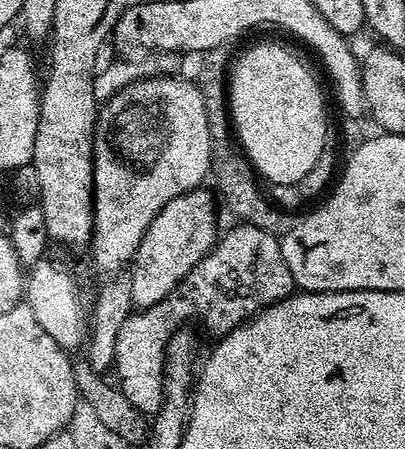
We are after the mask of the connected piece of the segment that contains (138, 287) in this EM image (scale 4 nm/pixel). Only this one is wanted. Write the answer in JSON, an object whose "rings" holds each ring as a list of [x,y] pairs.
{"rings":[[[198,188],[183,196],[175,196],[161,209],[159,216],[151,220],[143,240],[139,240],[139,248],[128,271],[134,307],[154,306],[166,298],[181,283],[183,276],[187,276],[187,272],[191,272],[191,268],[195,268],[195,264],[213,249],[219,237],[218,203],[214,191],[205,189]]]}

